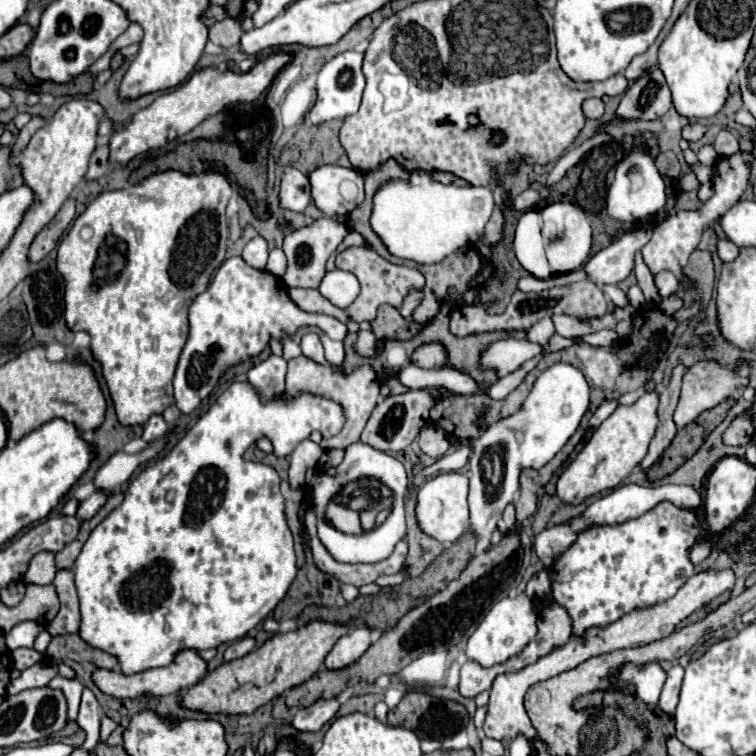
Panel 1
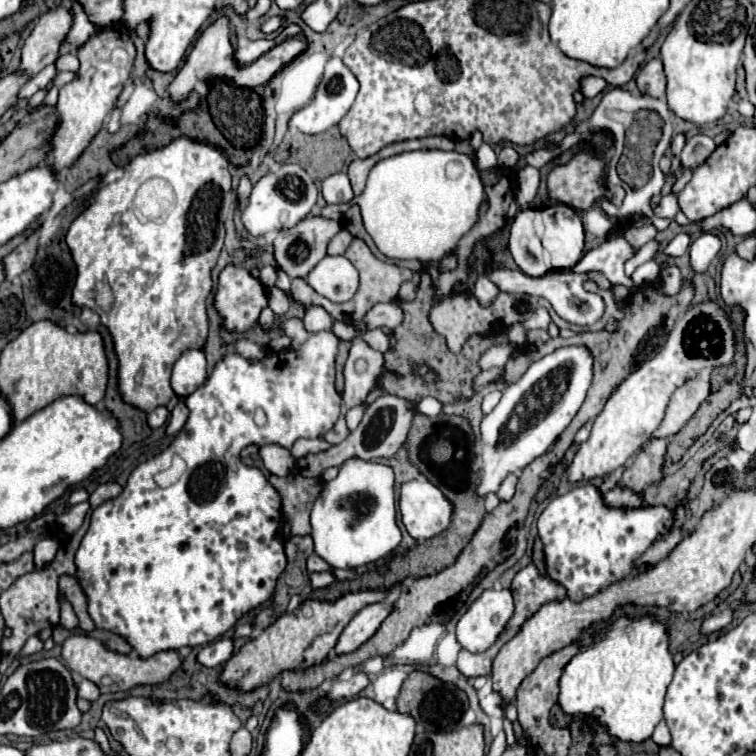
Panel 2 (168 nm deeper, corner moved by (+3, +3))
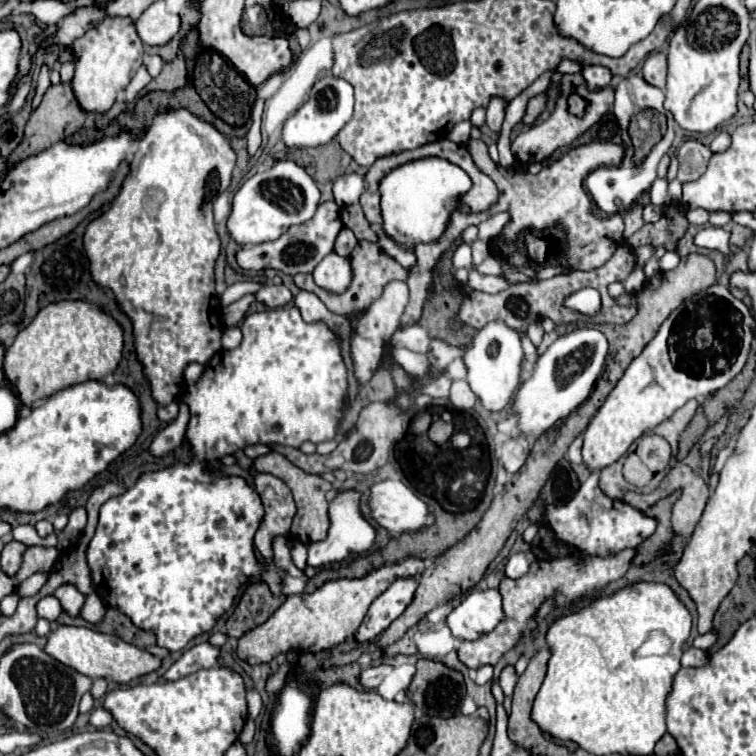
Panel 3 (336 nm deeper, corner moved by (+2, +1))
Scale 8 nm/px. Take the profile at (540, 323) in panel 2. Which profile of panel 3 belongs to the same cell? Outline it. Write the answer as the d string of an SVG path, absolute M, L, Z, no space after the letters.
M519 331L519 337L521 337L521 341L523 341L523 351L527 364L529 365L529 368L534 370L537 364L537 349L535 345L529 341L529 337L527 337L525 331Z

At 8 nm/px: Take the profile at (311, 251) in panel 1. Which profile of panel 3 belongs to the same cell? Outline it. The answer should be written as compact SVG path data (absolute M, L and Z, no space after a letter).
M333 201L321 203L321 207L317 207L317 213L313 215L313 219L309 219L309 223L301 223L301 225L293 225L285 235L281 235L281 239L275 241L267 241L267 243L259 243L253 247L243 247L237 253L237 263L243 269L277 269L283 271L287 275L297 275L297 273L311 273L315 269L315 265L333 251L333 243L337 237L337 231L343 227L341 219L339 219L339 207Z

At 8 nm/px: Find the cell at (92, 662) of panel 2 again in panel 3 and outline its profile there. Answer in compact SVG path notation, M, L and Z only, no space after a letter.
M57 627L55 631L49 633L45 651L59 663L79 671L81 675L87 675L91 679L97 679L97 677L111 679L113 683L119 683L119 685L125 685L131 679L147 675L161 667L161 659L147 653L145 649L125 643L117 635L105 635L87 627Z

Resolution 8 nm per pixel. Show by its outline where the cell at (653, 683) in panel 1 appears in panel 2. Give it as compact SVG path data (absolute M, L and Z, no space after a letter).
M622 613L604 629L592 631L592 645L576 653L562 669L558 681L558 705L562 713L594 717L594 711L602 709L596 723L612 737L626 743L646 741L662 721L666 687L674 675L674 661L668 645L668 627L652 613L642 613L640 617Z

